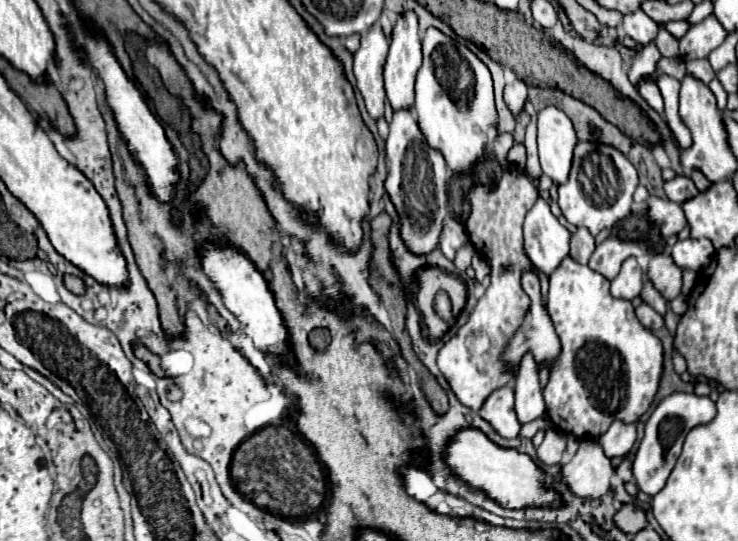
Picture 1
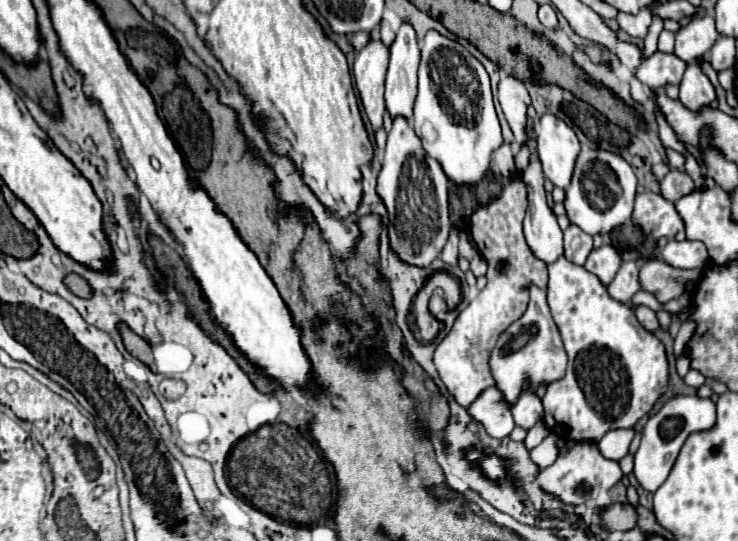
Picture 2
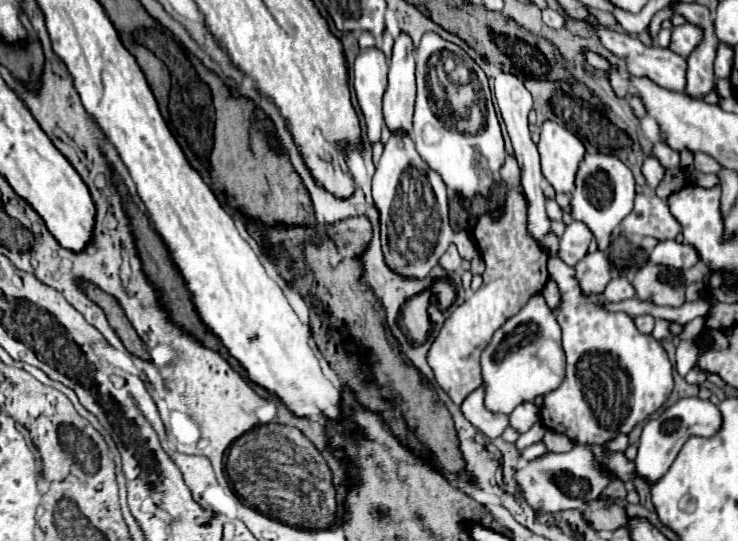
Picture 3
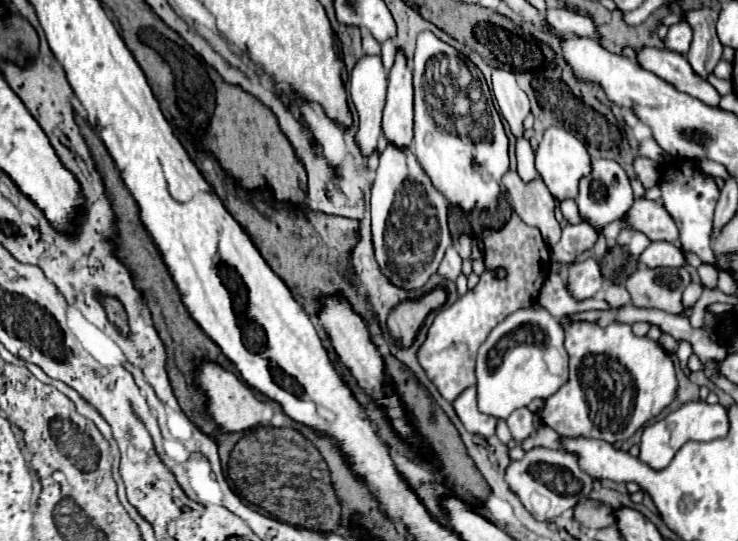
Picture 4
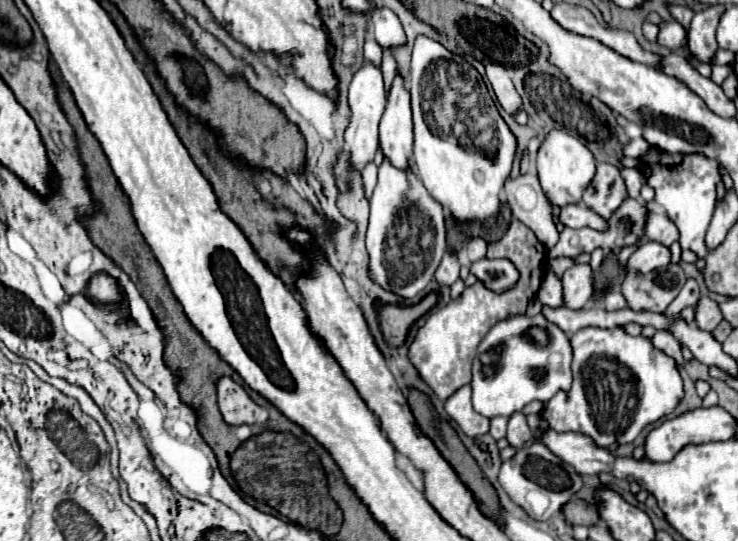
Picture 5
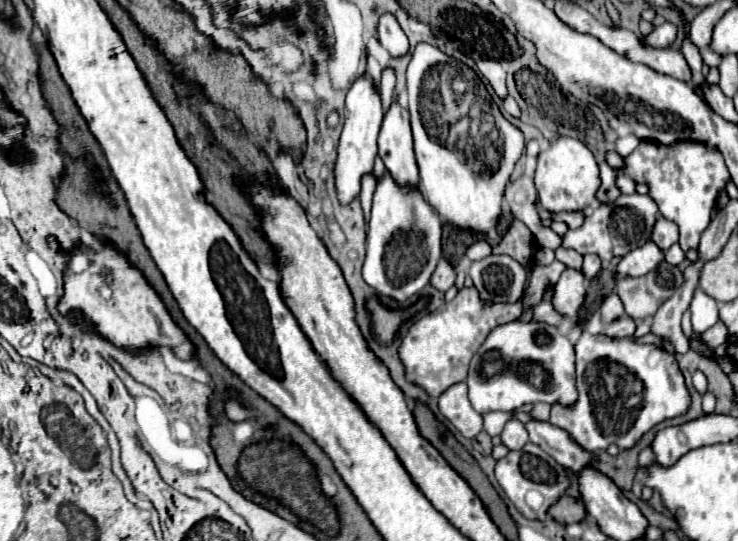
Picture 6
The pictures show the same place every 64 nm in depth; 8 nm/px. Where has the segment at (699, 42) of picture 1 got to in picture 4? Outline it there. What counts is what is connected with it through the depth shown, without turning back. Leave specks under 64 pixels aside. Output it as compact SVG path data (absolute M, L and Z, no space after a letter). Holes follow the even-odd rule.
M678 22L668 28L664 46L678 54L686 54L690 48L690 42L692 42L692 28L688 26L688 22Z

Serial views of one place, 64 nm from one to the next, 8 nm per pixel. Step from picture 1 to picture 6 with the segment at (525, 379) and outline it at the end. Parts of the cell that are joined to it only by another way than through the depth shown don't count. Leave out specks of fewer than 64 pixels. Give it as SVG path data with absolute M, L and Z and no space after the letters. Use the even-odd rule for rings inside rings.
M508 420L506 426L504 426L504 430L502 430L502 434L500 434L500 438L502 438L502 444L508 450L520 450L528 442L528 432L526 432L526 428L524 428L522 422Z

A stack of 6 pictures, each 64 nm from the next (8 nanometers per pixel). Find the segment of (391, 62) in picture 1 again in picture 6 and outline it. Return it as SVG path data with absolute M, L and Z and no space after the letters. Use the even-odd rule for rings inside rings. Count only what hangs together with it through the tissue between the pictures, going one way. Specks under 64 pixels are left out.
M394 100L390 110L384 114L378 148L380 148L380 158L386 170L392 174L394 182L398 186L418 188L420 174L414 158L410 116L408 110L402 108L398 100Z

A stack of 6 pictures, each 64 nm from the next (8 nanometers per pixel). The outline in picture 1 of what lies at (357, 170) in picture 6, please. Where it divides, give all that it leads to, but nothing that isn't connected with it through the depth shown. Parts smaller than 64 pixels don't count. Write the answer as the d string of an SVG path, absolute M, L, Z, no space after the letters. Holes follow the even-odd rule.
M374 24L366 34L358 52L354 54L354 76L356 86L366 102L366 110L374 120L384 116L384 80L382 70L388 56L388 40L380 28Z

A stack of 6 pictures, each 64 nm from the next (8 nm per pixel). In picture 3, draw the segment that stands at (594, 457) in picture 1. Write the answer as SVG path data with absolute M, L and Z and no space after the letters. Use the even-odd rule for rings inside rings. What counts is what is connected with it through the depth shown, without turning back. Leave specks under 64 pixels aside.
M576 444L570 452L554 454L548 452L526 466L518 468L514 472L514 480L526 500L526 504L536 514L548 514L548 512L562 512L572 508L582 508L586 502L596 500L600 492L604 492L606 484L612 480L610 476L600 476L596 468L592 468L592 456L588 456L588 446Z

